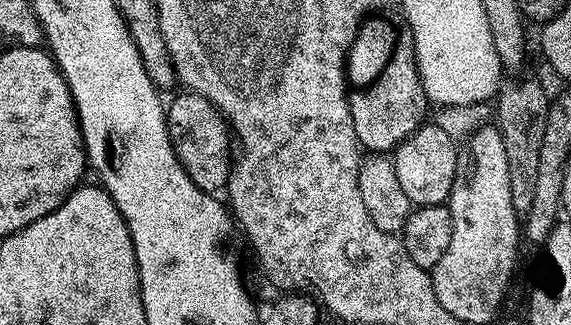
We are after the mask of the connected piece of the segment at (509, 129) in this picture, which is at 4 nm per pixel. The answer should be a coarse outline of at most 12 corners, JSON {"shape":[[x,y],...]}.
{"shape":[[505,79],[494,120],[506,142],[510,198],[534,202],[549,93]]}

